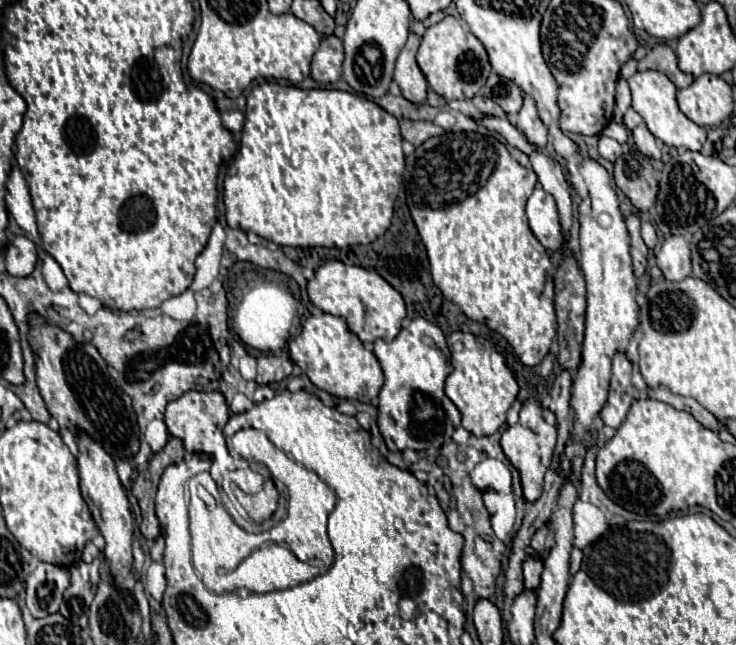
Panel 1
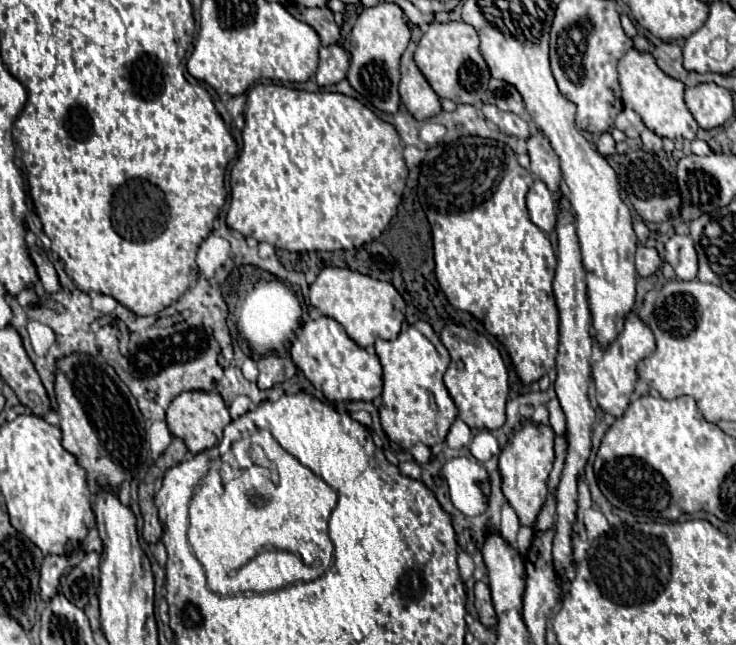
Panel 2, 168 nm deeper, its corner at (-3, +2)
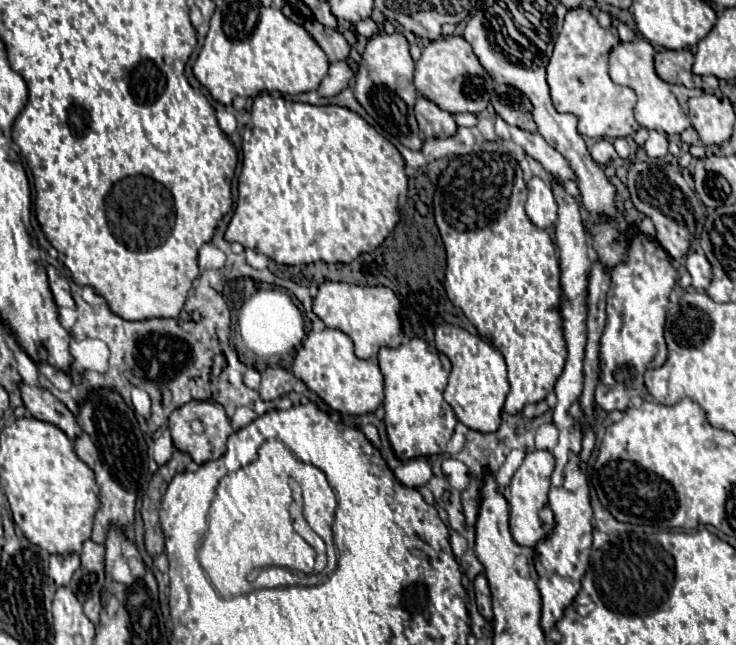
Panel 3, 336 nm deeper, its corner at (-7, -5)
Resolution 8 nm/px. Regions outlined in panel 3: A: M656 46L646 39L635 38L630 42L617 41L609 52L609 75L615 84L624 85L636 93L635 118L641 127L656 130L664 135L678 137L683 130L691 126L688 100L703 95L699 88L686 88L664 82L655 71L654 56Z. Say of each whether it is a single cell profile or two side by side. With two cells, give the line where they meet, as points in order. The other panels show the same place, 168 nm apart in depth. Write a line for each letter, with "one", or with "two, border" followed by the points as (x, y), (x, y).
A: one

